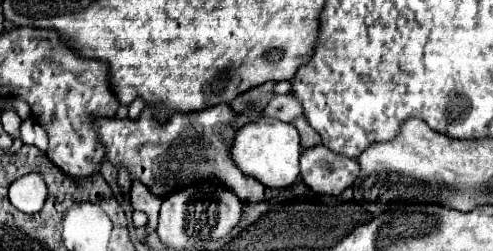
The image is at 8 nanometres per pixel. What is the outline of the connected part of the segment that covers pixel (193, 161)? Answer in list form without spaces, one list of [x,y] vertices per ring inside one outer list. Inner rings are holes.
[[[215,106],[195,114],[175,114],[165,126],[157,126],[151,112],[151,108],[145,108],[137,122],[131,122],[129,118],[105,118],[97,122],[97,134],[107,148],[107,158],[113,160],[115,166],[125,164],[131,178],[141,178],[141,182],[157,196],[165,196],[195,180],[215,176],[221,178],[223,184],[229,184],[243,198],[243,204],[253,206],[263,198],[265,188],[255,180],[245,178],[231,162],[229,146],[235,136],[231,120],[235,118],[235,112],[229,106]]]

